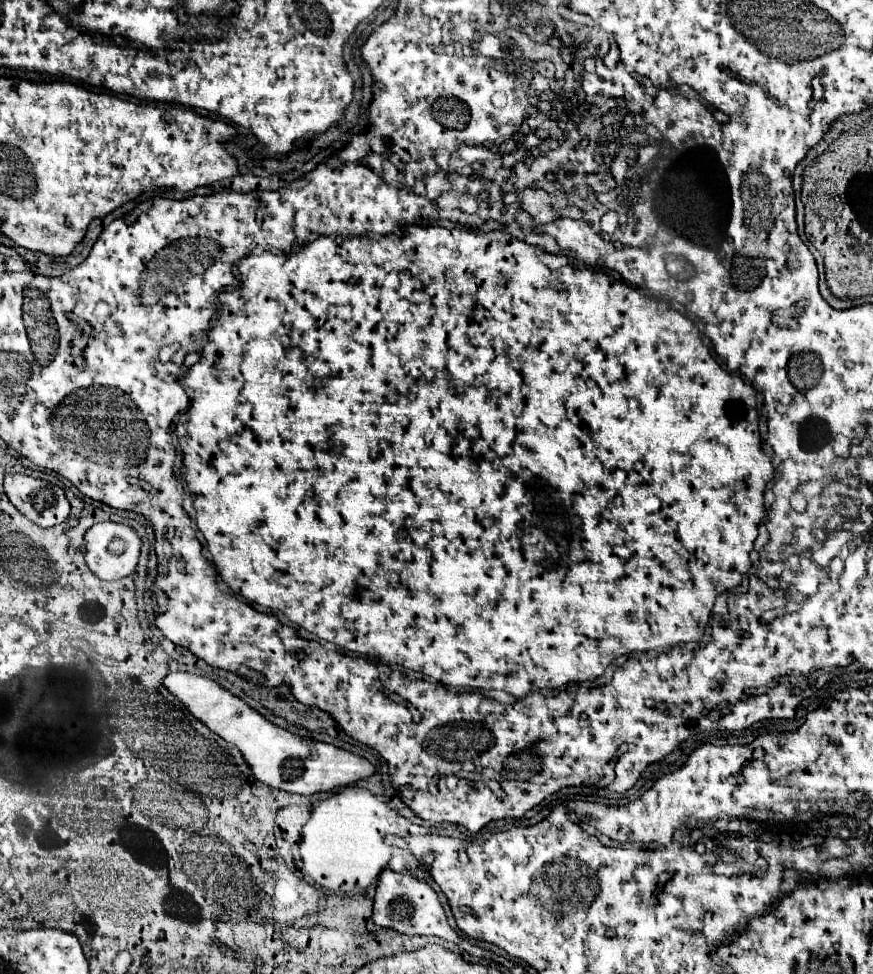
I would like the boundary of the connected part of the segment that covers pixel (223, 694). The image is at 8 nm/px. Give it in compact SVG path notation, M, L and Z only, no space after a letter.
M176 671L168 673L162 683L198 721L212 729L212 733L236 745L250 765L254 779L272 789L298 795L314 795L320 791L330 791L334 787L348 787L374 773L374 765L364 757L358 757L328 743L302 739L298 735L292 735L290 731L272 725L258 711L250 709L242 699L228 693L212 679Z

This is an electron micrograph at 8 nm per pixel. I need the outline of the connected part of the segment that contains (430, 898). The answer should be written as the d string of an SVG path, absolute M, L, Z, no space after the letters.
M382 871L378 885L376 885L376 895L374 895L374 909L372 909L372 921L378 927L394 929L404 935L434 935L446 941L452 941L460 945L464 951L472 951L474 947L468 941L462 941L458 933L448 925L446 913L438 901L438 895L430 885L424 881L418 881L410 875L402 875L396 871Z

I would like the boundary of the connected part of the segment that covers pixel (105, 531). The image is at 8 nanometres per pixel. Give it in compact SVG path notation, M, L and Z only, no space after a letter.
M96 523L86 531L82 551L84 551L84 561L86 561L88 569L98 579L118 581L136 571L138 557L140 557L140 545L142 545L142 541L132 527L120 525L120 523Z

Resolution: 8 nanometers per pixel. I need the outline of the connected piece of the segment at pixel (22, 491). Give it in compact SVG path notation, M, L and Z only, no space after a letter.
M8 473L4 477L4 493L24 517L40 527L54 527L70 515L64 491L48 481Z

